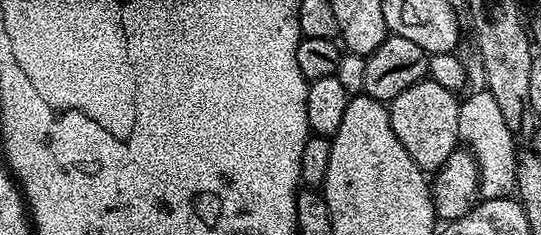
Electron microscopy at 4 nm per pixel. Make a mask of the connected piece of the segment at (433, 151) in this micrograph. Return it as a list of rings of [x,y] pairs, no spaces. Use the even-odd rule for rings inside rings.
[[[425,77],[419,79],[406,93],[398,93],[388,107],[390,125],[398,141],[402,141],[402,149],[414,157],[420,170],[425,173],[435,173],[450,156],[458,150],[461,142],[459,137],[460,103],[450,88],[443,88],[438,81]]]

